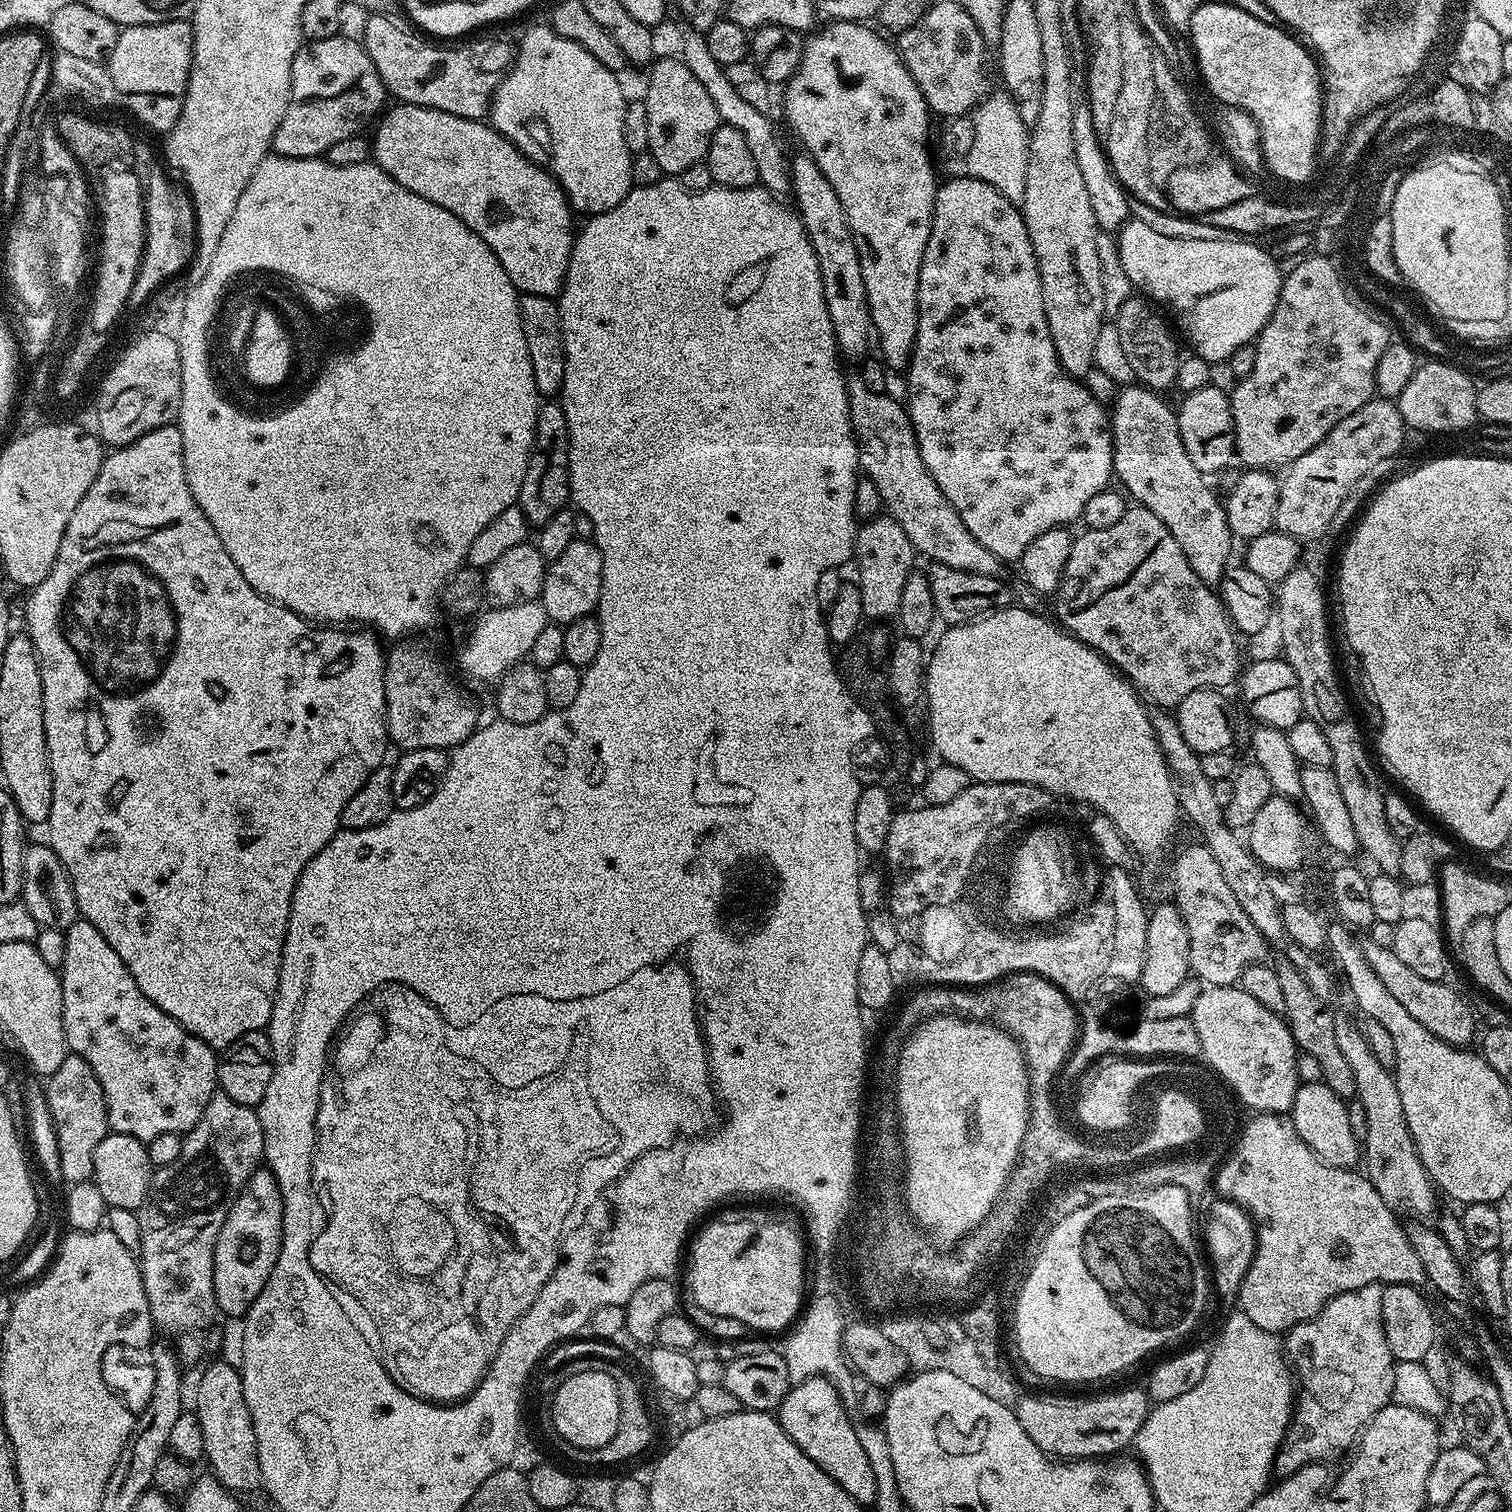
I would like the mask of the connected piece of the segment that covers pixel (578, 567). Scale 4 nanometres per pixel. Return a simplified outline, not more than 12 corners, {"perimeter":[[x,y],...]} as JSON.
{"perimeter":[[578,538],[547,565],[553,624],[599,609],[602,554]]}

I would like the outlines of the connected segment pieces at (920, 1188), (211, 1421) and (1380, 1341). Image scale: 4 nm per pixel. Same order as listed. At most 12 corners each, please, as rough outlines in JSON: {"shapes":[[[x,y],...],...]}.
{"shapes":[[[936,1014],[899,1049],[902,1200],[959,1241],[1027,1134],[1029,1067]],[[217,1359],[194,1395],[203,1459],[233,1494],[260,1492],[240,1369]],[[1382,1287],[1286,1333],[1277,1477],[1355,1445],[1393,1399]]]}

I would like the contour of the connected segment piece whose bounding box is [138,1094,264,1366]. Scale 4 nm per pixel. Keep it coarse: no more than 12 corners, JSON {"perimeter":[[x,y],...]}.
{"perimeter":[[217,1094],[138,1215],[153,1325],[185,1365],[218,1309],[214,1246],[264,1160]]}

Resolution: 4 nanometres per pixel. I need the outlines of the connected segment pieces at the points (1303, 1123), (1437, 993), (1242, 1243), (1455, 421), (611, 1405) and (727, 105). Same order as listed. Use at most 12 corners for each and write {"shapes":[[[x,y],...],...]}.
{"shapes":[[[1300,1084],[1294,1130],[1330,1166],[1355,1169],[1362,1144],[1330,1086]],[[1362,947],[1382,986],[1434,1038],[1471,1045],[1478,1021],[1444,980],[1392,948]],[[1216,1198],[1204,1220],[1211,1287],[1237,1307],[1255,1245],[1252,1217]],[[1421,363],[1398,397],[1420,432],[1477,423],[1477,385],[1463,367]],[[611,1372],[578,1373],[558,1387],[555,1435],[573,1448],[618,1434]],[[681,23],[671,55],[702,82],[721,121],[746,138],[763,191],[792,190],[769,113],[754,110],[714,62],[704,33]]]}

